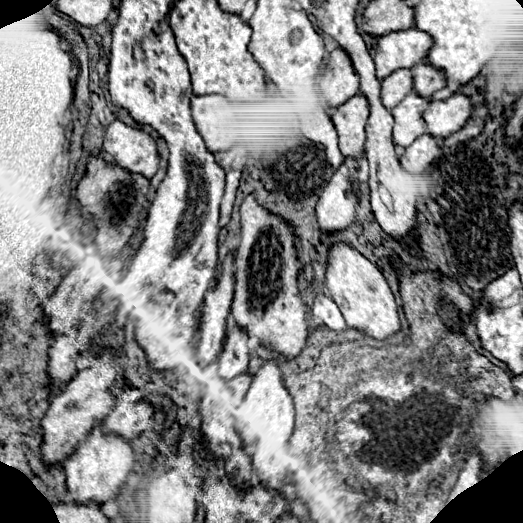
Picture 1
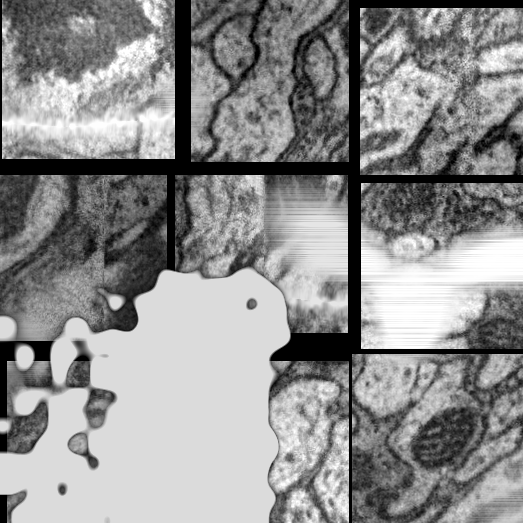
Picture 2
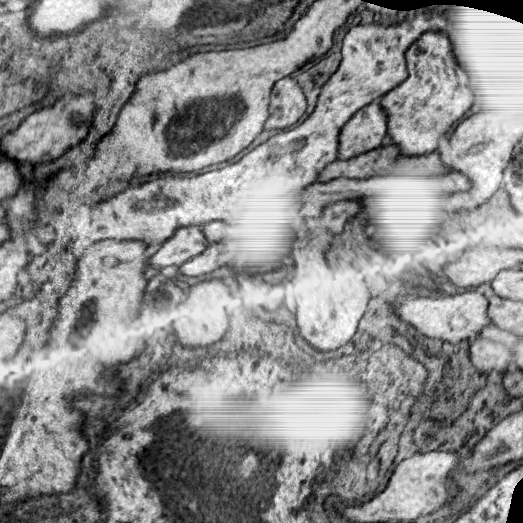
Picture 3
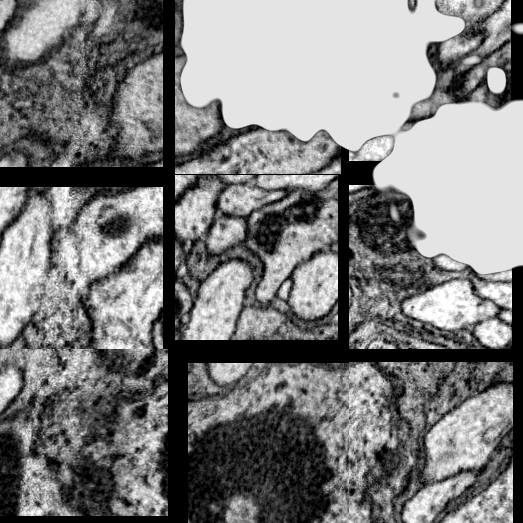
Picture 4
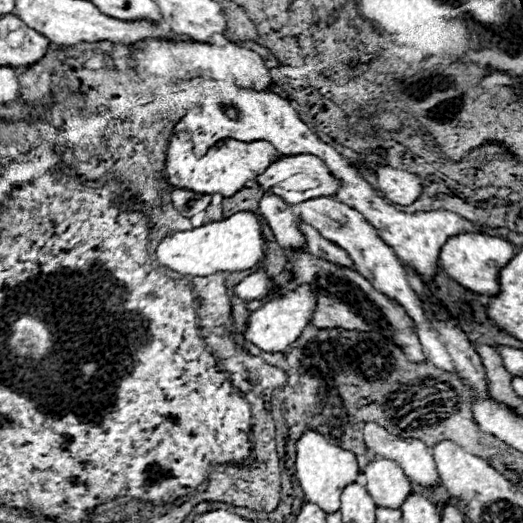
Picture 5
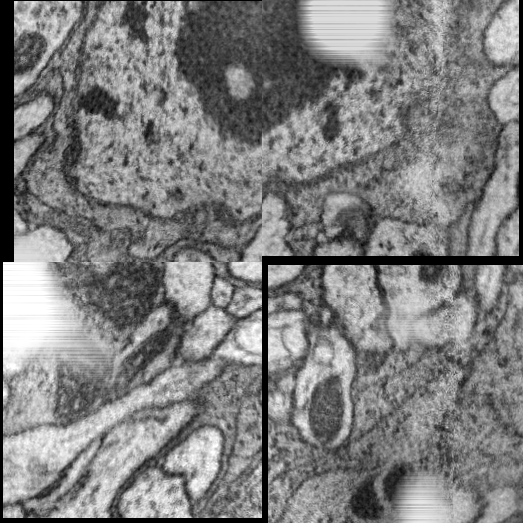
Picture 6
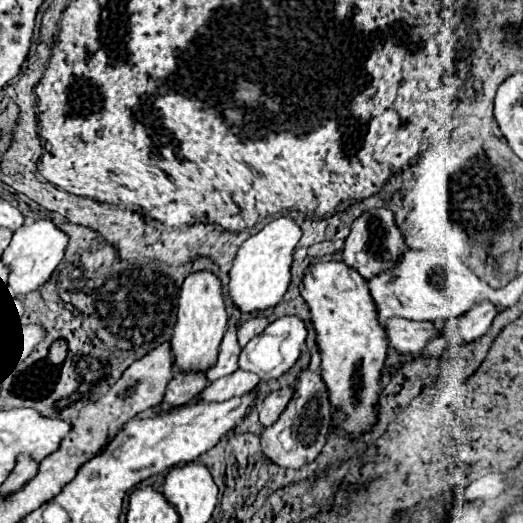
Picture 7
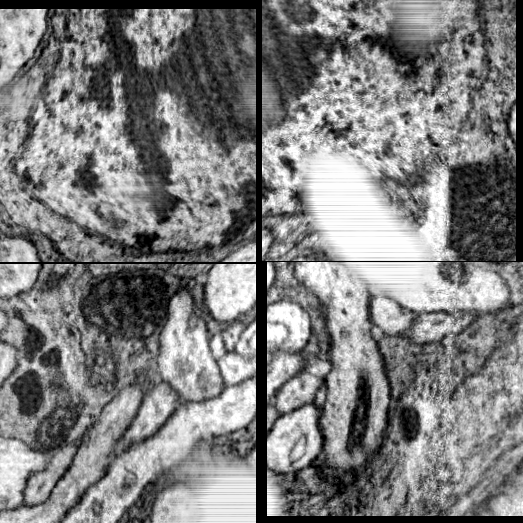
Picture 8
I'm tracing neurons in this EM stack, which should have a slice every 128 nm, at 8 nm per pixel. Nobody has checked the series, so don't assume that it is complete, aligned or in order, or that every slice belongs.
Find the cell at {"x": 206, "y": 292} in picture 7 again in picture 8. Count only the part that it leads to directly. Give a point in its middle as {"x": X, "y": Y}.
{"x": 184, "y": 354}

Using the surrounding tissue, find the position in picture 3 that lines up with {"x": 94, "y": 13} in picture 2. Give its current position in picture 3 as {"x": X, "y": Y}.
{"x": 200, "y": 477}

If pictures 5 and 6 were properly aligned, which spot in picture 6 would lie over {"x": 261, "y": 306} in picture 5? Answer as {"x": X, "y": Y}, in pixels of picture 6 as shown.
{"x": 211, "y": 251}

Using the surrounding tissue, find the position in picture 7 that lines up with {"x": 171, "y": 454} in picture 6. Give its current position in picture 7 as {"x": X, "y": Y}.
{"x": 175, "y": 469}

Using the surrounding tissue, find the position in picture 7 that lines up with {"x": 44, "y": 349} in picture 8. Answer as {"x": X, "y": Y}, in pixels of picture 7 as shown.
{"x": 44, "y": 340}

